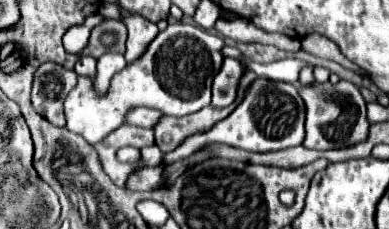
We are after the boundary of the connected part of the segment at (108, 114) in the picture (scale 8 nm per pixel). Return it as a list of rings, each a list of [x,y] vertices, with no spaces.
[[[168,23],[168,27],[158,33],[158,37],[148,45],[146,53],[138,61],[126,65],[112,77],[106,95],[98,97],[92,91],[92,79],[78,79],[76,89],[64,101],[66,129],[82,135],[88,143],[98,143],[124,123],[124,113],[130,107],[152,107],[172,117],[184,117],[200,111],[202,107],[210,105],[210,85],[214,71],[218,73],[222,65],[222,47],[224,41],[220,37],[210,35],[196,25]]]

